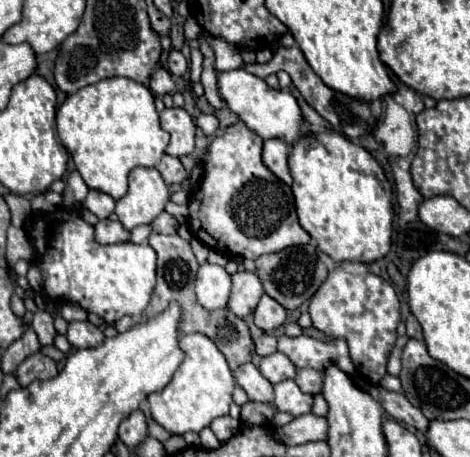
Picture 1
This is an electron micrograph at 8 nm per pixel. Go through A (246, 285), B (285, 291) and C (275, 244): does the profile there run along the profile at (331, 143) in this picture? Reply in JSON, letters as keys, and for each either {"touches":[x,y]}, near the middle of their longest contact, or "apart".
{"A":"apart","B":{"touches":[316,245]},"C":{"touches":[297,215]}}

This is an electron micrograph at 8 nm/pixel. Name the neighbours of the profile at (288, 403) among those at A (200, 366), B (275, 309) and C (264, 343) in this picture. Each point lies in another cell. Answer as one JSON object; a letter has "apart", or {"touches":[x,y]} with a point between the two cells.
{"A":"apart","B":"apart","C":"apart"}

